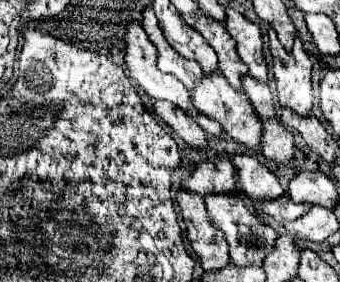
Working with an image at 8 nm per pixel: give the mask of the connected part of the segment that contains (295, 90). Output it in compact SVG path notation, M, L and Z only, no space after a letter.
M269 30L269 50L273 56L273 74L277 80L277 94L279 94L279 102L285 108L291 108L293 112L297 112L299 116L311 116L313 114L313 92L311 92L311 60L301 44L299 38L295 38L295 46L293 52L287 52L279 40L275 30Z

